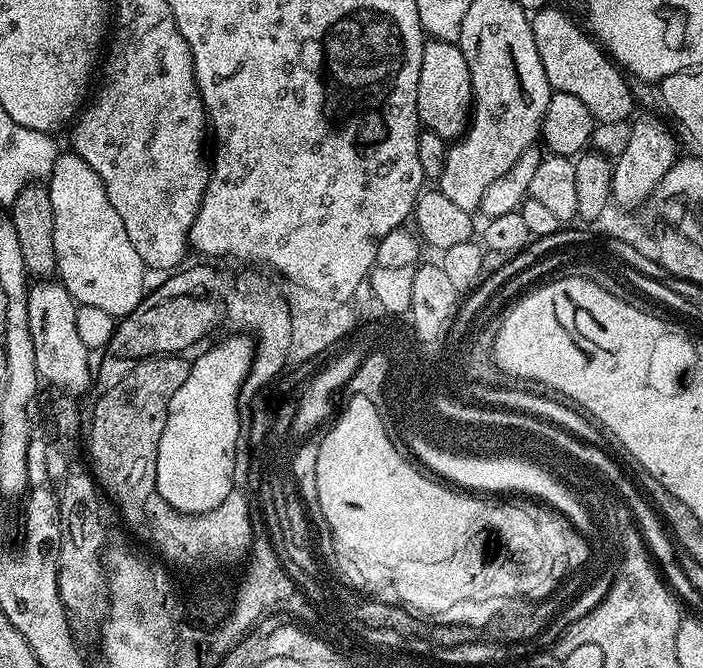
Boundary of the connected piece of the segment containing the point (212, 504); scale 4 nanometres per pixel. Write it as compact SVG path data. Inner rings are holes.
M244 334L229 335L192 361L182 394L174 401L174 410L168 416L168 432L158 442L155 490L155 495L161 496L173 513L202 515L220 506L232 494L235 448L240 430L239 392L253 359L254 344L248 340Z

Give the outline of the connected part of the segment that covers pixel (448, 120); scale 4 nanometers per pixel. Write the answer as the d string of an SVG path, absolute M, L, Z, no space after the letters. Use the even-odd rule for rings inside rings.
M429 39L422 50L422 70L418 70L418 118L421 125L452 142L464 135L471 115L470 66L466 66L459 43Z

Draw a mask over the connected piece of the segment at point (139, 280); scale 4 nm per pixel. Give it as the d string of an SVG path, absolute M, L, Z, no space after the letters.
M68 150L54 162L46 187L50 194L50 206L54 206L56 270L64 289L72 295L77 305L99 306L101 310L106 310L106 314L117 318L128 316L146 295L146 269L138 250L134 250L130 237L126 235L126 226L122 226L118 210L114 210L114 206L110 206L110 198L106 198L106 186L102 186L102 178L98 178L98 174L86 166L81 156Z

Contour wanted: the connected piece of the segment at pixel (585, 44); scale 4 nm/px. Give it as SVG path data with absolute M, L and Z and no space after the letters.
M555 6L535 9L531 13L530 19L534 34L534 46L538 46L538 58L542 58L542 70L546 70L546 78L550 82L553 92L574 94L574 98L579 98L590 109L590 114L596 119L597 124L633 119L632 111L637 111L638 105L632 96L629 77L617 67L612 57L581 25L580 29L562 9L555 8Z

